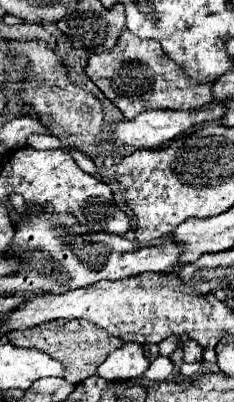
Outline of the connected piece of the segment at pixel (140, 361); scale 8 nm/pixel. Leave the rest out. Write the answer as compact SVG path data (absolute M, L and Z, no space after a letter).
M123 342L123 348L117 348L107 356L107 360L97 368L97 374L105 380L137 380L149 368L149 358L139 342Z

